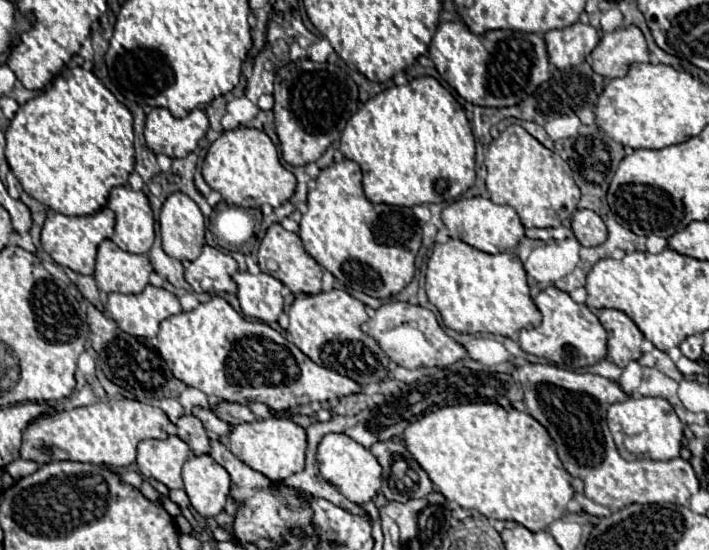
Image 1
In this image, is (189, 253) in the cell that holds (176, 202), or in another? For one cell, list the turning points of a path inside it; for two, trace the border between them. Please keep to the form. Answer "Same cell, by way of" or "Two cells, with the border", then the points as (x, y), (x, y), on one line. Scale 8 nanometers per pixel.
Same cell, by way of (186, 235)

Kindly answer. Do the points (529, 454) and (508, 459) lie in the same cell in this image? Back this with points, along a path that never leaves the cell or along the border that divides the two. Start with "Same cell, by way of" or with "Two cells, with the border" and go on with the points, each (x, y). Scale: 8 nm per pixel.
Same cell, by way of (519, 455)

